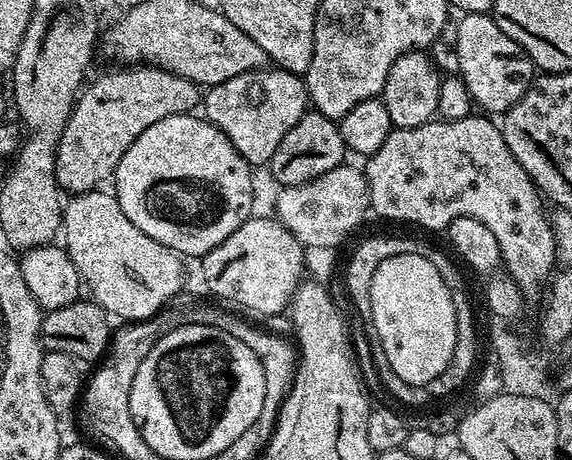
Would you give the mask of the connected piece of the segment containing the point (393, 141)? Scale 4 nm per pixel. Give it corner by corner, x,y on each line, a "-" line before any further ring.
471,116
464,120
431,120
420,124
416,128
391,129
388,140
384,140
384,144
380,144
378,151
365,159
364,173
368,184
368,192
370,193
370,210
373,213
378,213
382,218
391,218
394,222
415,222
416,225
423,226
426,230
438,230
438,232
445,231
446,227
452,224
452,220
456,220
460,216
480,220
480,224
485,224
491,230
492,236
496,236
496,244
500,244
502,266
505,273
509,274
512,280
516,280
516,284
522,291
530,292
530,290
536,289
537,286
545,287
548,279
556,269
556,247
552,226
548,221
548,214
546,218
545,208
542,207
542,202
544,203
543,195
528,176
528,172
524,172
524,168
520,168
520,160
516,160
516,156
512,156
508,144
504,144
501,129
495,123
493,126
490,123
493,121
489,117
481,117

